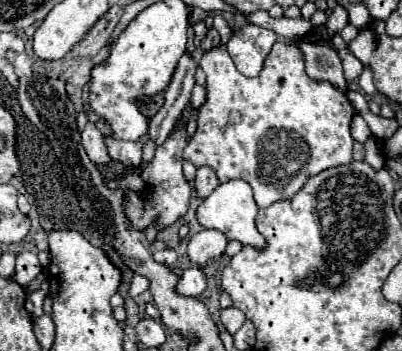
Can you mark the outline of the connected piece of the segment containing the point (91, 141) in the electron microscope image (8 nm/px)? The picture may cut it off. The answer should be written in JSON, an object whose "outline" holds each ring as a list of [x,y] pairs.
{"outline":[[[87,122],[87,126],[81,132],[81,138],[83,138],[83,146],[85,146],[89,158],[95,164],[107,164],[111,160],[107,156],[107,148],[103,144],[103,134],[97,130],[97,126],[93,122]]]}

